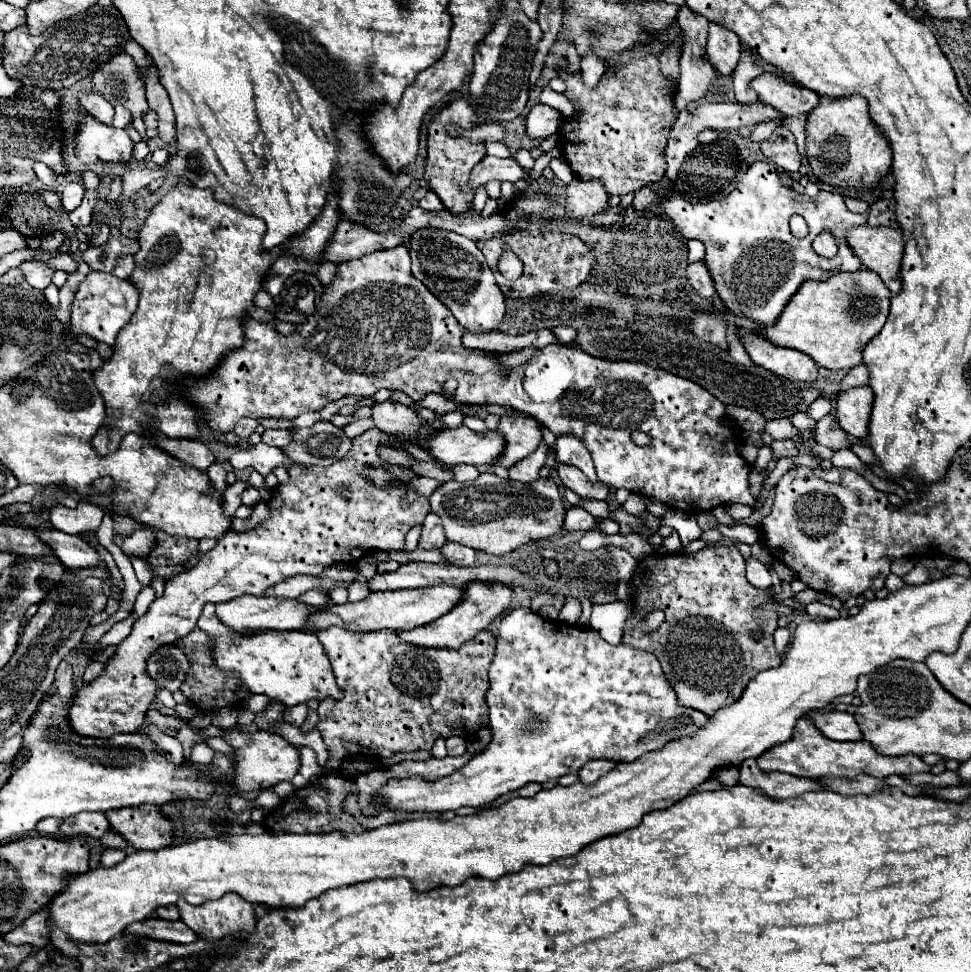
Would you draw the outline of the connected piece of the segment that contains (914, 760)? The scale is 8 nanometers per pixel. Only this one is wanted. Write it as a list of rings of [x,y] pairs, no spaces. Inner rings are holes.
[[[800,717],[792,739],[788,739],[788,743],[780,743],[776,747],[772,747],[770,751],[764,751],[764,755],[760,755],[756,759],[758,767],[762,771],[784,771],[796,777],[810,777],[810,779],[818,779],[820,775],[828,775],[828,777],[858,777],[860,773],[872,775],[872,777],[888,777],[888,775],[912,775],[912,773],[920,773],[920,771],[930,771],[928,765],[916,757],[916,755],[900,755],[900,757],[886,757],[880,755],[868,741],[830,741],[828,737],[820,735],[820,731],[814,727],[812,719],[808,717]]]

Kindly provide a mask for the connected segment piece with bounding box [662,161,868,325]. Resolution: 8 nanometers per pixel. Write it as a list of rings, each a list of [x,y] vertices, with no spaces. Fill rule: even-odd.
[[[766,161],[752,163],[740,177],[736,189],[722,201],[692,205],[684,199],[668,199],[662,211],[670,217],[680,233],[706,245],[706,263],[716,283],[718,295],[726,309],[738,317],[752,319],[760,325],[772,325],[792,293],[808,279],[828,279],[840,271],[856,271],[862,263],[848,247],[846,233],[850,227],[864,225],[866,213],[854,215],[844,209],[842,195],[836,191],[820,191],[816,197],[800,195],[782,181],[776,165]],[[798,213],[806,219],[810,233],[802,239],[794,237],[788,219]],[[824,229],[832,229],[838,237],[838,253],[832,259],[818,257],[812,241]]]

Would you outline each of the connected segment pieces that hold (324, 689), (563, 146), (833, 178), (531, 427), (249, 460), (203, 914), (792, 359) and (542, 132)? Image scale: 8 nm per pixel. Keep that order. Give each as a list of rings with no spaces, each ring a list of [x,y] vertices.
[[[204,605],[198,619],[198,629],[210,635],[214,663],[220,671],[240,677],[242,685],[250,693],[262,693],[270,699],[282,701],[286,707],[306,703],[310,699],[324,699],[328,695],[340,699],[342,691],[336,685],[330,661],[312,631],[258,631],[258,633],[238,633],[224,627],[216,617],[214,605]]]
[[[646,53],[640,59],[632,59],[622,69],[608,69],[598,85],[586,87],[582,81],[582,73],[568,73],[568,59],[564,57],[558,67],[558,77],[564,79],[566,91],[564,95],[574,105],[574,115],[560,125],[558,135],[558,149],[562,151],[564,161],[572,169],[572,173],[578,179],[600,179],[604,183],[604,189],[608,191],[608,197],[624,197],[626,193],[632,193],[640,189],[642,185],[650,181],[662,179],[666,171],[666,145],[670,139],[672,125],[676,123],[676,89],[670,79],[666,79],[660,71],[658,53]]]
[[[848,95],[848,97],[820,97],[820,103],[808,113],[806,121],[806,157],[814,171],[814,175],[830,185],[838,187],[856,187],[856,189],[870,189],[874,187],[882,175],[890,171],[892,165],[892,147],[888,137],[872,123],[868,101],[862,95]]]
[[[524,415],[502,417],[498,431],[504,435],[506,445],[504,445],[502,455],[494,459],[490,465],[500,465],[506,469],[518,463],[520,459],[528,457],[542,439],[540,423],[534,417],[524,417]]]
[[[258,443],[252,449],[246,451],[238,451],[230,457],[230,463],[234,469],[246,469],[246,467],[254,467],[256,471],[260,471],[260,475],[268,475],[272,473],[276,467],[292,467],[292,459],[288,459],[288,455],[284,455],[282,449],[278,447],[270,447],[266,443]]]
[[[228,893],[204,905],[190,905],[184,903],[184,899],[176,905],[180,909],[180,919],[204,939],[220,939],[232,931],[252,931],[256,925],[254,905],[240,899],[236,893]]]
[[[748,325],[740,327],[738,331],[744,339],[744,347],[748,355],[756,365],[790,381],[808,383],[808,385],[816,383],[818,365],[810,355],[804,355],[802,351],[796,351],[796,349],[776,347],[766,339],[760,339],[760,335],[756,335]]]
[[[534,105],[526,117],[526,135],[530,139],[546,139],[558,131],[558,125],[562,121],[560,111],[548,107],[548,105]]]

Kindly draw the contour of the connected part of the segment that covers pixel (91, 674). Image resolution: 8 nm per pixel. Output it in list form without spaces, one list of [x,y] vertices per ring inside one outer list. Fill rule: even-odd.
[[[90,661],[90,665],[86,667],[86,673],[84,673],[84,683],[92,683],[96,677],[100,677],[104,673],[104,663],[100,661]]]

